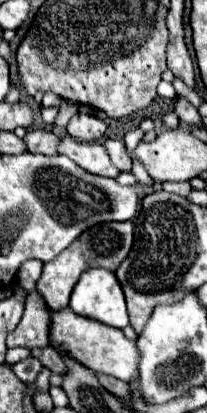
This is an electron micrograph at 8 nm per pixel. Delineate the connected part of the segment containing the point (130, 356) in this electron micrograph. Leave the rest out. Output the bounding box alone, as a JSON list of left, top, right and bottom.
[51,308,139,382]

